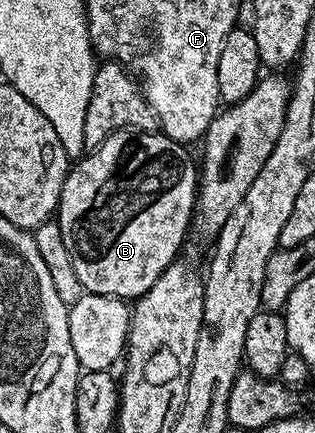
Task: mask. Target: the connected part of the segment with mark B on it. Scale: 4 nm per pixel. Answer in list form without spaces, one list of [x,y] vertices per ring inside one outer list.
[[[127,129],[114,131],[98,147],[86,153],[86,156],[83,154],[71,166],[58,198],[56,221],[60,225],[60,233],[64,233],[64,246],[68,249],[68,257],[72,257],[72,269],[76,269],[76,277],[80,277],[83,292],[92,295],[111,295],[123,301],[137,300],[138,296],[143,295],[148,289],[152,289],[152,285],[162,276],[167,265],[179,258],[178,250],[181,249],[182,242],[186,239],[186,231],[188,235],[192,227],[196,188],[200,174],[199,168],[196,166],[195,156],[193,159],[186,151],[189,150],[183,144],[176,142],[175,139],[169,139],[161,133]]]

